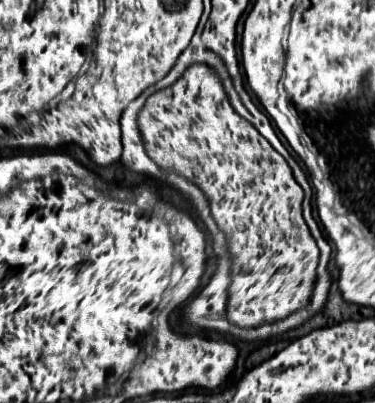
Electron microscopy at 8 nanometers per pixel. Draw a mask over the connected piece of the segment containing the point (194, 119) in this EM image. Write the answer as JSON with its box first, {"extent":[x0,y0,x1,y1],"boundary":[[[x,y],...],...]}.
{"extent":[138,63,318,327],"boundary":[[[198,63],[188,67],[180,81],[148,97],[138,117],[138,125],[148,155],[162,169],[174,169],[206,191],[212,215],[228,235],[228,249],[234,255],[228,301],[230,321],[238,327],[256,327],[260,323],[278,321],[304,307],[316,279],[318,247],[302,219],[302,189],[294,181],[284,157],[278,151],[272,151],[270,143],[252,127],[252,123],[230,107],[216,71]]]}

